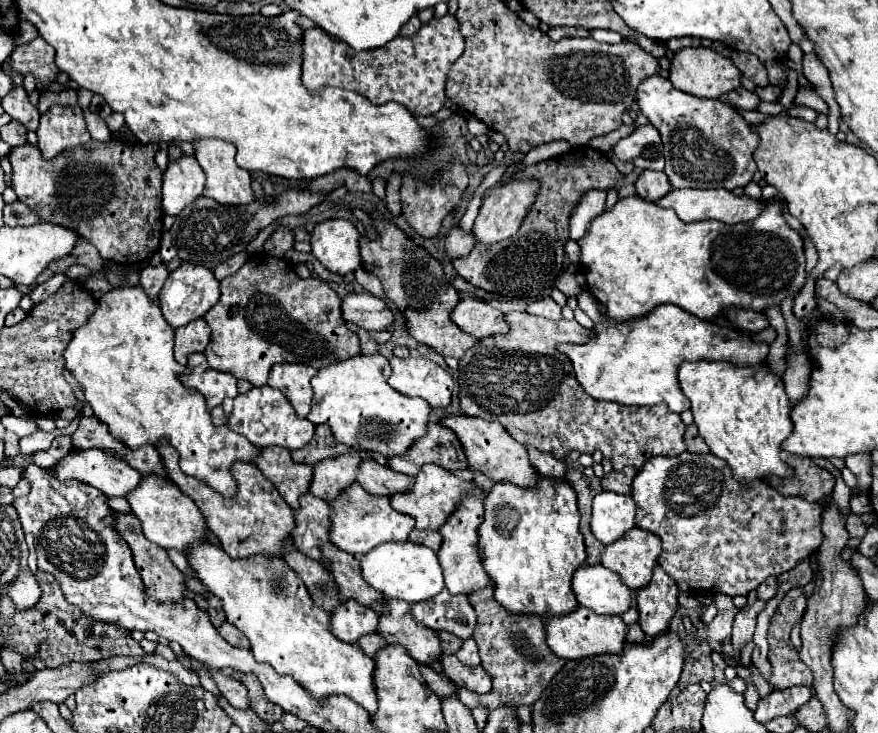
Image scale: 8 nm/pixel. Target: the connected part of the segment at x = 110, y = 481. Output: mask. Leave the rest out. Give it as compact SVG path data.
M72 450L68 456L60 458L52 468L48 468L48 472L58 478L58 480L68 480L68 478L74 478L74 480L80 480L84 484L90 484L90 486L96 486L100 492L104 492L106 496L126 496L132 488L136 488L140 484L140 472L130 468L124 460L116 458L116 456L110 456L110 454L104 454L102 450Z

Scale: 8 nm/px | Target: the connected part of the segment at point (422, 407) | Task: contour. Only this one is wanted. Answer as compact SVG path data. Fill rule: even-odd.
M358 354L346 362L324 366L312 378L312 408L308 420L314 424L328 424L334 438L346 446L374 450L390 456L402 456L410 444L424 436L430 406L422 398L410 398L388 386L390 364L380 354Z

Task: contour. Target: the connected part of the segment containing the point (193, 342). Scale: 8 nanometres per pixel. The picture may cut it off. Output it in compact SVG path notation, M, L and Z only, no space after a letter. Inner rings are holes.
M204 318L190 322L188 326L182 326L176 330L174 338L174 356L180 364L186 364L188 356L192 352L204 352L210 342L210 326Z

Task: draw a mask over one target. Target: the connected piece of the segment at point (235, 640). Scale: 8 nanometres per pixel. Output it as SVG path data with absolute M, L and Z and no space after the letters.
M224 622L224 624L218 628L218 632L220 632L220 636L222 636L224 640L228 640L232 646L238 646L238 648L250 648L248 638L246 638L236 626L232 626L230 622Z

